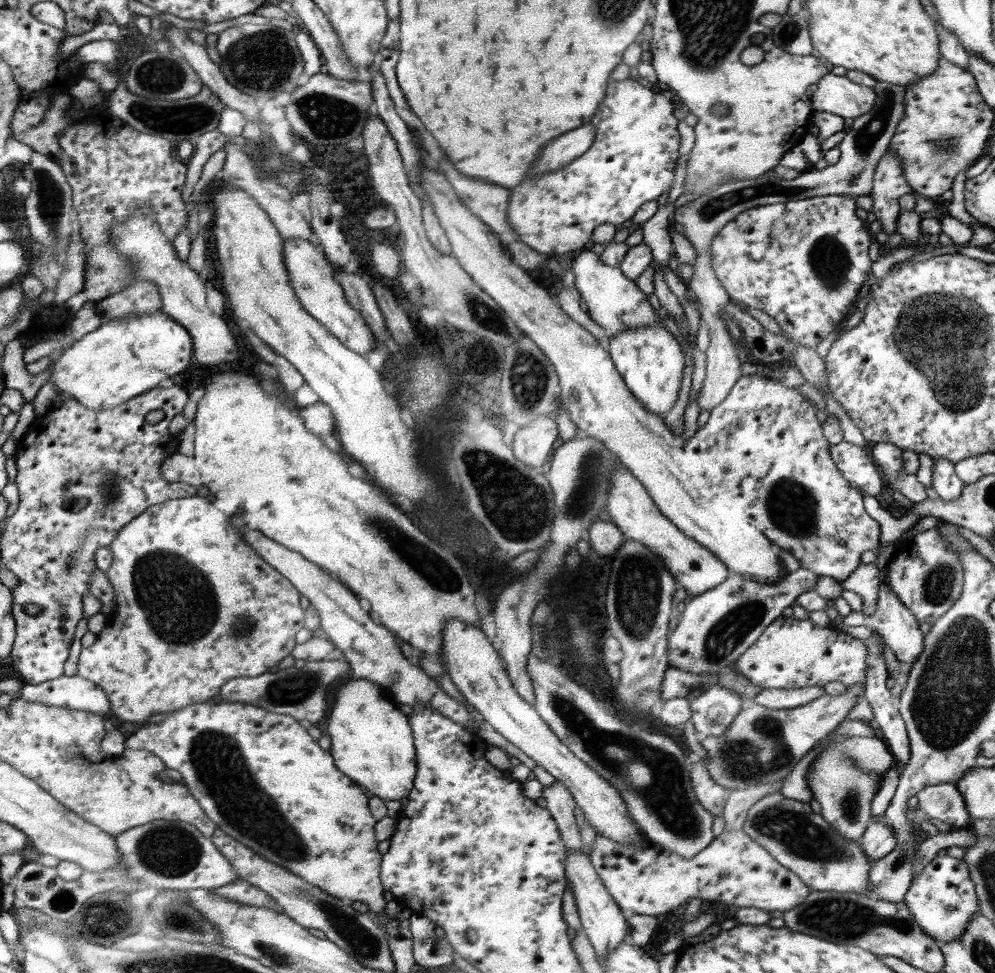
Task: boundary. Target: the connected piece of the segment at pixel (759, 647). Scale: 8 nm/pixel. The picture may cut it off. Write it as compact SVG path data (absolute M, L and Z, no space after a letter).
M789 613L780 615L773 623L770 623L758 637L758 640L742 656L735 660L735 670L752 684L759 684L761 688L802 688L823 687L828 682L842 682L845 686L853 686L859 682L865 682L867 673L868 649L865 642L848 635L842 630L837 631L832 626L814 625L810 619L798 620Z

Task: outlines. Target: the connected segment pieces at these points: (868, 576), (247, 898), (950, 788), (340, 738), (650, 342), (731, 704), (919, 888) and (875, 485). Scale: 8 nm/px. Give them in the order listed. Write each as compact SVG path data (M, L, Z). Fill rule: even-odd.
M874 561L869 565L861 562L848 578L841 580L843 590L852 590L862 597L864 603L862 613L866 616L873 614L878 605L880 577L877 562Z
M238 878L226 886L213 888L213 892L220 896L227 896L227 898L231 898L231 900L235 900L240 904L283 912L283 908L270 895L244 879Z
M954 783L927 785L915 796L918 798L919 817L935 821L942 827L970 827L972 819Z
M343 679L346 684L334 692L334 708L326 730L332 738L334 762L340 772L351 778L369 795L385 802L408 797L417 771L413 732L408 717L400 711L375 682Z
M664 326L642 327L611 336L607 352L628 391L648 412L662 418L675 405L680 393L684 354L676 338Z
M717 682L704 686L689 697L691 720L699 737L725 734L734 717L743 709L741 698Z
M935 855L932 861L919 872L905 894L904 900L915 921L928 936L938 942L958 941L974 915L979 912L979 900L975 884L963 860L950 855Z
M846 441L829 445L830 455L842 476L863 495L881 494L884 482L870 456L857 444Z

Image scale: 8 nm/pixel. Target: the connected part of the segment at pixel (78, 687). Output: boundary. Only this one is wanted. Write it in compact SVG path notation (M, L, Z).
M78 674L62 675L40 684L26 683L16 695L26 702L85 710L100 715L111 709L102 688Z

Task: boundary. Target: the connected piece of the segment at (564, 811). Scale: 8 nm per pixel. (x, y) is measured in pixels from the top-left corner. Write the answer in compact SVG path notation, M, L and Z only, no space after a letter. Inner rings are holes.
M560 781L542 789L541 802L556 821L562 842L568 851L586 852L586 846L581 840L574 810L577 808L572 794Z

